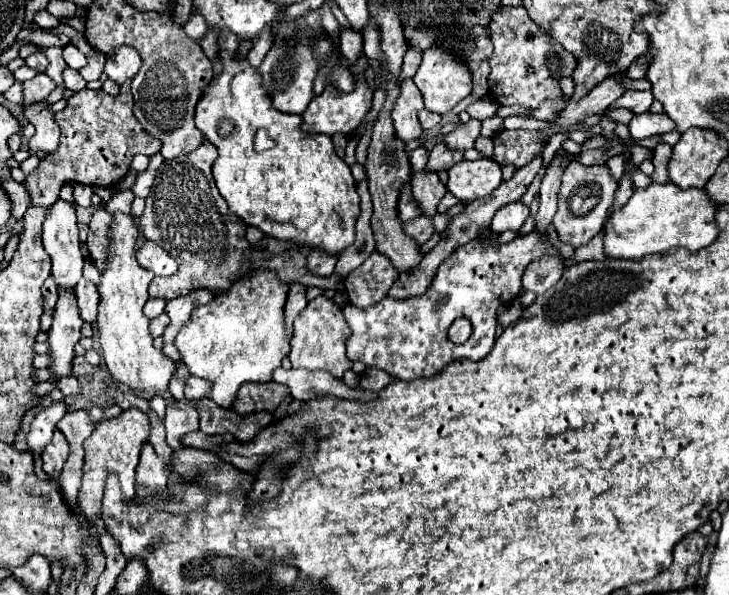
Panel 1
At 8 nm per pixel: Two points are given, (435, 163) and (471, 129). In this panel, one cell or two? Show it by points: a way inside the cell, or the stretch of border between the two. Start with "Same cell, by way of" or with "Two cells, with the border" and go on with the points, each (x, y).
Two cells, with the border (443, 141), (451, 149), (456, 149), (464, 152)

